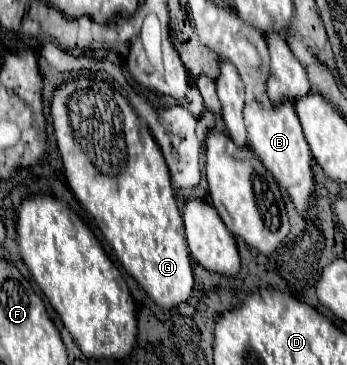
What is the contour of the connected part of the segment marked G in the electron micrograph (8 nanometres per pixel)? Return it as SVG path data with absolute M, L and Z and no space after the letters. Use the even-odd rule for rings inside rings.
M78 78L60 86L52 96L52 122L56 130L58 150L64 162L66 180L94 222L110 242L114 254L126 272L144 288L144 292L164 310L188 302L194 276L192 262L184 238L184 222L172 192L168 166L154 142L152 134L142 126L140 118L130 110L126 98L108 82L94 78Z

